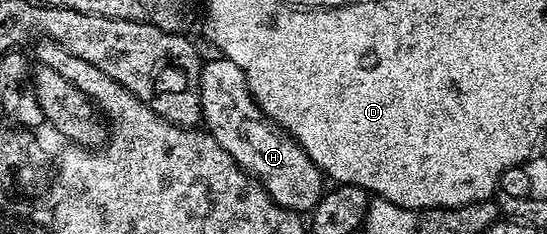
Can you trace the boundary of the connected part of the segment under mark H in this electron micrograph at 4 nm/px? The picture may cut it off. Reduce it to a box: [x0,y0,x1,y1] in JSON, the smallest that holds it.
[199,56,325,214]

